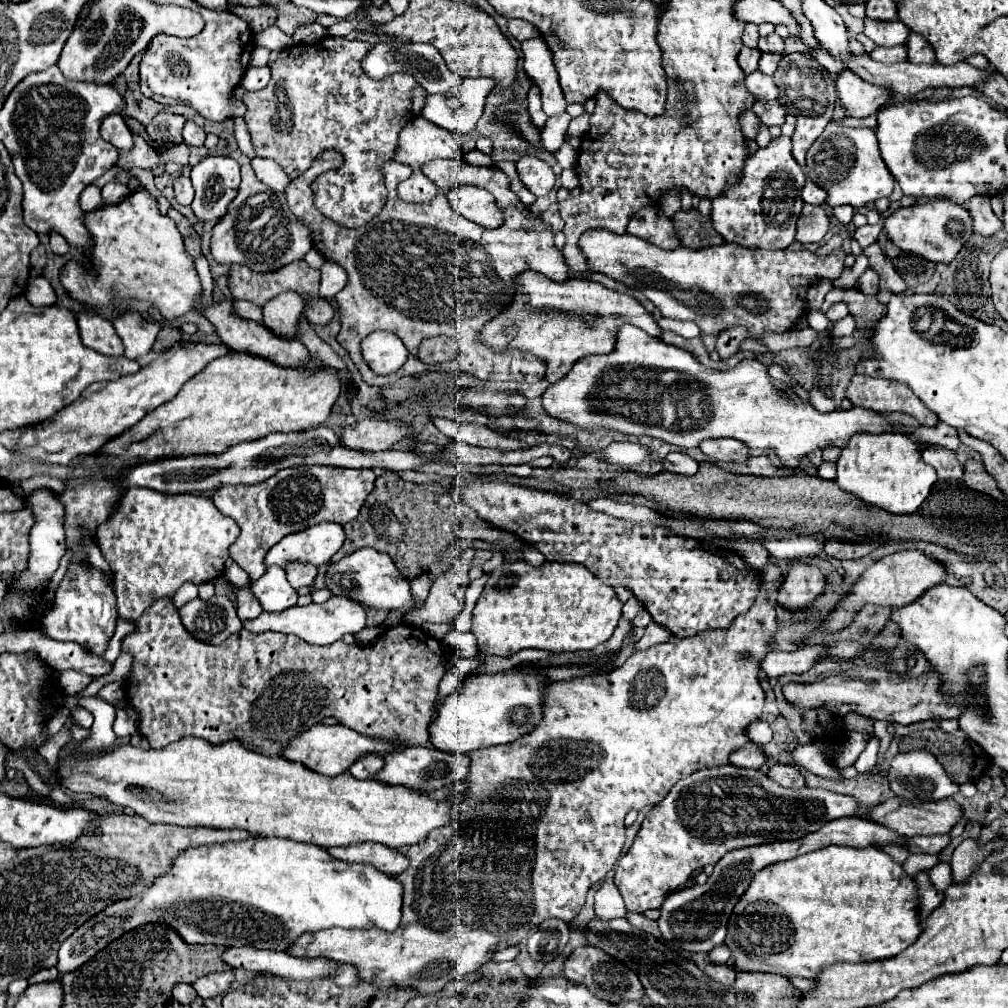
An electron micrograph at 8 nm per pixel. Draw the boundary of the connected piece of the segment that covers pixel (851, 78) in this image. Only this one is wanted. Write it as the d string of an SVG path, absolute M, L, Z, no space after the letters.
M844 70L836 78L836 90L838 90L838 98L846 114L856 116L856 118L876 114L882 106L888 104L888 100L892 100L890 90L878 88L862 80L860 76L852 74L850 70Z

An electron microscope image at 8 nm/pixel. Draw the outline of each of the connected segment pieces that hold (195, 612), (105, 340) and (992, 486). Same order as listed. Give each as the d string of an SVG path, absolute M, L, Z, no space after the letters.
M214 594L210 600L190 600L178 614L188 634L206 644L222 644L228 636L244 628L228 594Z
M80 312L78 314L78 326L80 326L82 342L88 348L92 348L100 354L108 354L108 356L124 354L122 342L114 334L112 322L104 320L96 312Z
M968 460L968 462L966 462L966 468L964 468L964 478L962 478L962 480L966 482L968 488L978 490L978 492L988 494L988 496L992 496L992 498L996 498L996 500L1006 502L1002 490L998 488L996 480L986 472L986 468L982 466L982 462Z

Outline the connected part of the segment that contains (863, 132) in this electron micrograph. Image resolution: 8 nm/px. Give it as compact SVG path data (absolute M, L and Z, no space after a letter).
M830 122L810 146L804 174L828 192L826 204L832 208L842 204L862 208L882 196L890 196L896 182L880 156L876 132L870 128L846 128L838 122Z

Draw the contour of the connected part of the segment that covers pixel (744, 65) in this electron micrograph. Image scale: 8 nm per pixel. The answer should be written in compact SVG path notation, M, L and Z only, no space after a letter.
M742 48L738 54L738 62L740 68L744 70L744 74L752 74L754 70L758 70L758 60L760 60L762 52L758 52L756 48Z

